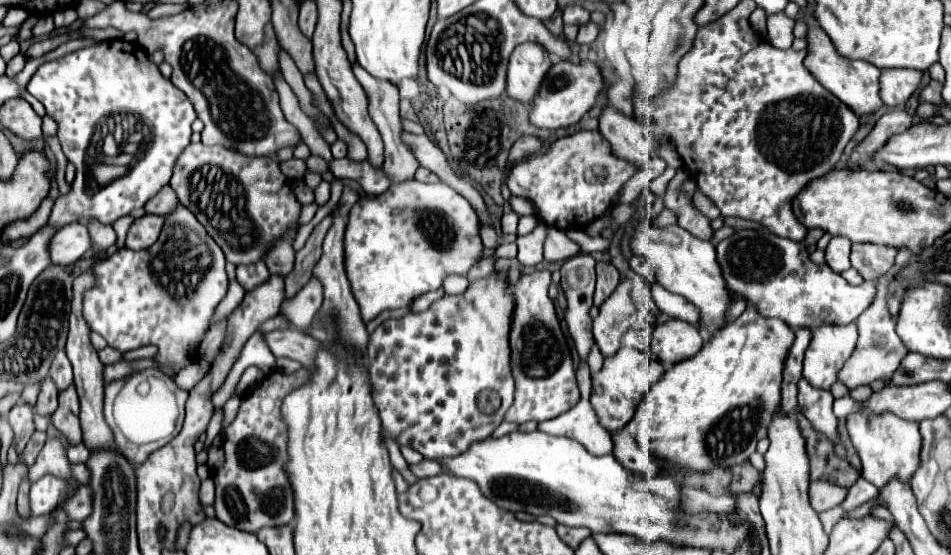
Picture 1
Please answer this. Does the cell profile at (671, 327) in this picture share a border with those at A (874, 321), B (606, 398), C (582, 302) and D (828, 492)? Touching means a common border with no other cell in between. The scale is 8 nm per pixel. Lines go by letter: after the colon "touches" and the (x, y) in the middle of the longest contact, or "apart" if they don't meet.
A: apart
B: touches (660, 362)
C: apart
D: apart

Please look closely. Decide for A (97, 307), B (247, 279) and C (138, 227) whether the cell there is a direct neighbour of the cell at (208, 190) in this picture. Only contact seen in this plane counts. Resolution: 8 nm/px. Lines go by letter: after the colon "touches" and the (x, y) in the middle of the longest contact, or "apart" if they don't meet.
A: touches (205, 230)
B: touches (249, 263)
C: apart

